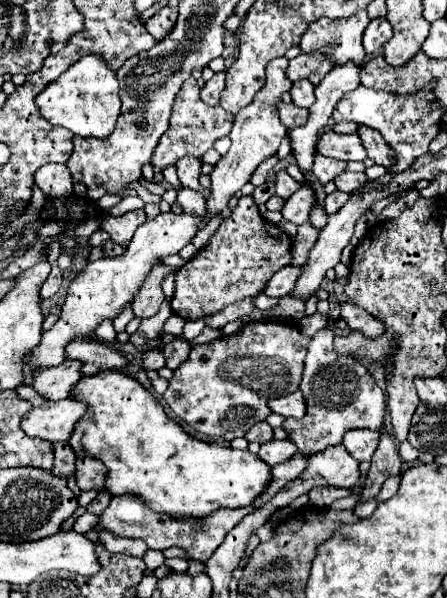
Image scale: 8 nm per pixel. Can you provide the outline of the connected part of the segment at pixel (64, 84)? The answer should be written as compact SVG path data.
M86 55L76 61L68 71L64 71L56 81L52 81L36 97L36 105L48 123L64 127L80 137L104 139L108 137L108 133L112 133L120 115L116 73L106 67L102 57Z

